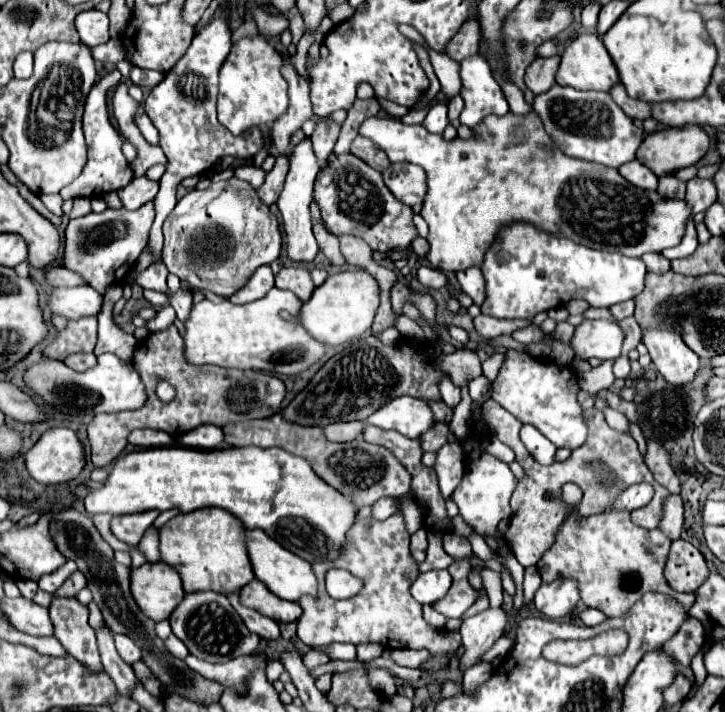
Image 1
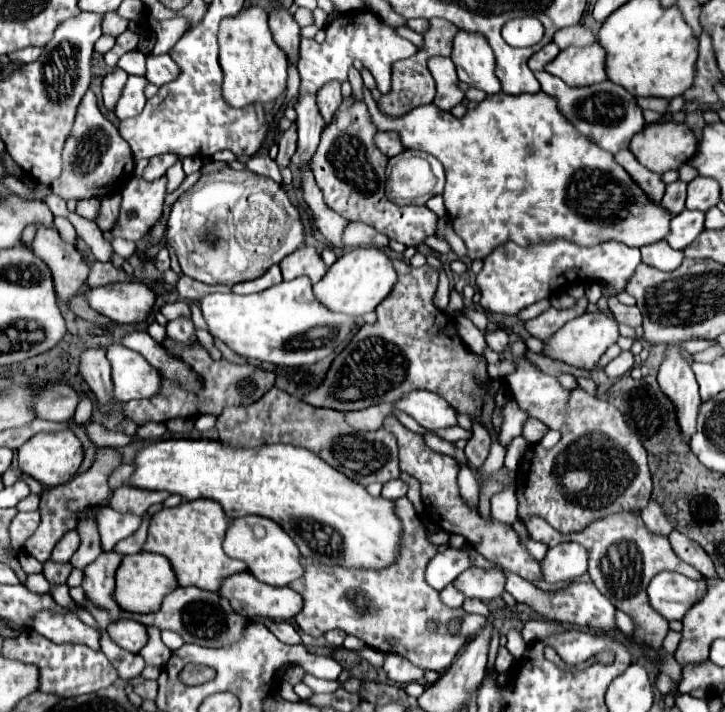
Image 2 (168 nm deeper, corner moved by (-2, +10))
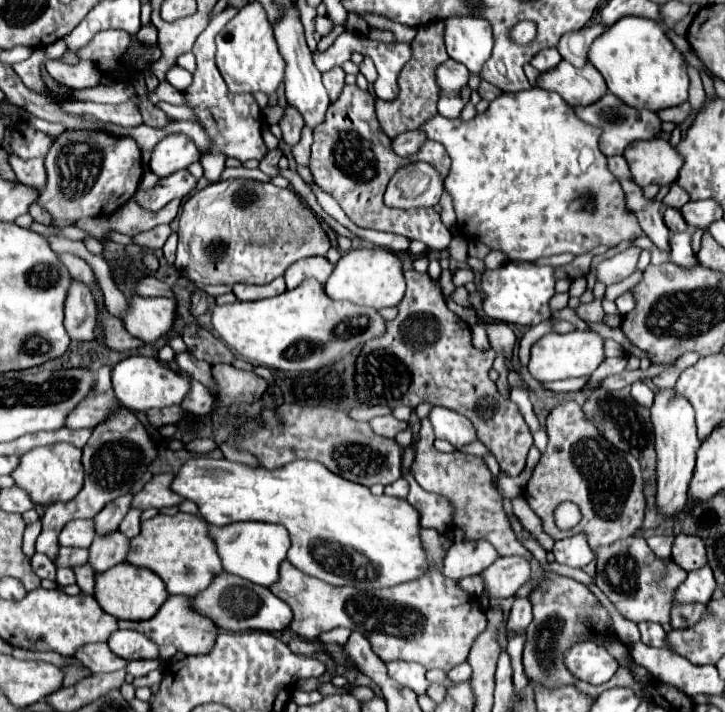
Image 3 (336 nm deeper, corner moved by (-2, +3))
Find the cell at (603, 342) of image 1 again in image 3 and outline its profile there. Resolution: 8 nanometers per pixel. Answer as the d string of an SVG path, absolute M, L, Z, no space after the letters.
M587 327L585 331L571 331L565 335L547 333L531 347L531 361L527 365L529 373L543 383L567 377L589 377L605 359L603 343L605 339L591 327Z

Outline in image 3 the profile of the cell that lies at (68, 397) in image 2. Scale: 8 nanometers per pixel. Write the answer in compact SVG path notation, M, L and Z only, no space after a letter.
M111 391L103 395L89 395L67 415L65 427L67 429L83 429L83 427L93 429L97 421L105 419L105 413L109 413L113 405L115 405L115 397L111 395Z

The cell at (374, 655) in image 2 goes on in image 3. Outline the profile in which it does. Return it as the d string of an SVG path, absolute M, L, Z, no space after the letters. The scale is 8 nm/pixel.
M391 661L391 663L387 663L387 673L389 673L391 679L413 689L417 695L425 693L427 687L429 687L429 683L425 679L425 667L421 667L419 663Z

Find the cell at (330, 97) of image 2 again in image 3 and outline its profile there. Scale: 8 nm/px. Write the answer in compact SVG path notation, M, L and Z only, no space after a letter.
M341 67L331 69L329 73L325 73L325 75L323 75L323 85L325 85L327 93L329 93L331 103L333 103L333 101L337 101L339 93L343 91L343 85L345 85L345 83L343 83L343 79L345 79L345 73L343 73L343 69L341 69Z

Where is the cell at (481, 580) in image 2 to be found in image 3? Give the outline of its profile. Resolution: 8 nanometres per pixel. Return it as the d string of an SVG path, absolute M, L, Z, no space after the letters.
M499 557L483 573L485 593L489 599L507 599L529 579L529 563L521 557Z

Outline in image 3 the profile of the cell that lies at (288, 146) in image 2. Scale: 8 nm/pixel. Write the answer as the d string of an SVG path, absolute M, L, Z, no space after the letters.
M285 109L285 117L281 119L281 131L283 131L283 143L287 147L293 147L297 145L297 141L301 139L301 129L303 129L303 121L301 121L301 115L293 109Z

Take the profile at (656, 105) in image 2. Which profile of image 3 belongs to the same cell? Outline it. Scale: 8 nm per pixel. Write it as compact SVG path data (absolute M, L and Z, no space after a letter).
M683 103L683 105L677 105L677 107L667 107L667 109L661 109L657 111L657 117L661 121L671 121L671 123L683 123L685 117L691 113L691 107L689 103Z

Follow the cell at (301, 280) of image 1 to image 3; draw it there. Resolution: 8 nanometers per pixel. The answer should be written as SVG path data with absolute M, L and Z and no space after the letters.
M305 257L297 263L293 263L287 271L285 271L285 283L287 283L287 289L293 289L297 287L301 281L313 277L317 279L319 283L325 283L329 279L333 271L333 265L325 259L325 257Z

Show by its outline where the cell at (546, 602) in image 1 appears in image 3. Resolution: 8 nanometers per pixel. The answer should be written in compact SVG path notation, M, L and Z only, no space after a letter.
M581 533L557 541L553 547L553 555L555 555L555 563L561 563L573 569L583 569L593 561L593 551L587 543L587 537Z

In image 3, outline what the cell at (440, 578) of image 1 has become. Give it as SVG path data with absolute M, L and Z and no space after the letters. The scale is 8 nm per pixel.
M487 541L453 543L443 561L443 577L463 579L481 573L497 559L497 551Z

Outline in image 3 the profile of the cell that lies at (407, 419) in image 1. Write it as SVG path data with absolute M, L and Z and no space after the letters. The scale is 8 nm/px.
M433 407L427 417L433 425L435 437L449 441L457 449L477 439L471 421L467 421L467 417L459 415L457 411L449 411L445 407Z

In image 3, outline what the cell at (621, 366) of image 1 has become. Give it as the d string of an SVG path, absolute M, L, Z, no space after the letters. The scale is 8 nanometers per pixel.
M623 355L623 357L615 357L615 359L605 359L605 361L597 367L597 371L589 377L587 385L591 385L593 389L597 389L599 383L601 383L605 377L609 377L609 375L617 375L617 373L625 371L625 367L627 367L627 355Z

